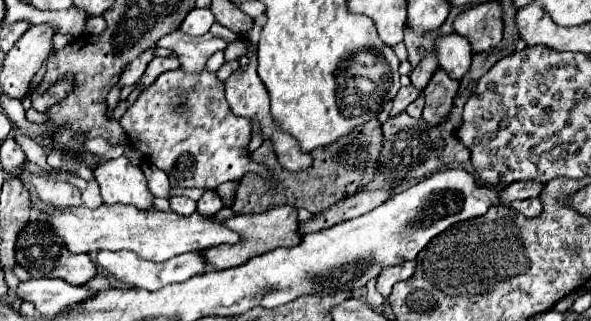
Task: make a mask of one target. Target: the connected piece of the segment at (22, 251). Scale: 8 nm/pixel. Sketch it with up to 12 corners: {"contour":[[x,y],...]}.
{"contour":[[30,221],[16,261],[34,279],[72,285],[96,273],[88,253],[70,253],[48,225]]}

